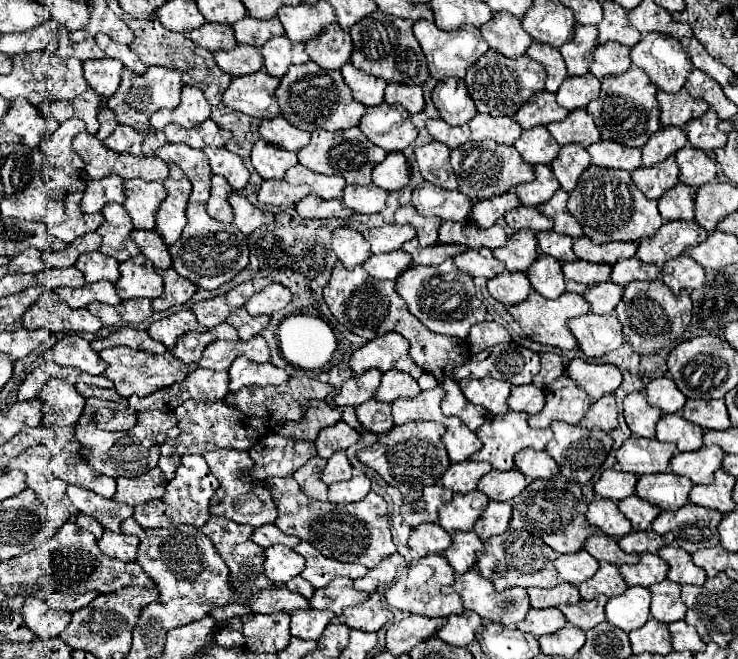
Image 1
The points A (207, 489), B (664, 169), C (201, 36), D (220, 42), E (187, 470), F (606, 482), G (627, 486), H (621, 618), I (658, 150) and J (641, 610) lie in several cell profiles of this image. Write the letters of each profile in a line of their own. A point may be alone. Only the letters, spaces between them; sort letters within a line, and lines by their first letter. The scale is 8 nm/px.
A E
B
C D
F G
H J
I

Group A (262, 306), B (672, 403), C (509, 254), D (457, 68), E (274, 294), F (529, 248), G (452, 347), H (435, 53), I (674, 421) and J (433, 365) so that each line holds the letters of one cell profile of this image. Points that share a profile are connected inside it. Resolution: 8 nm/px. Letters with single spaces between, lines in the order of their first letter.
A E
B
C F
D H
G J
I

